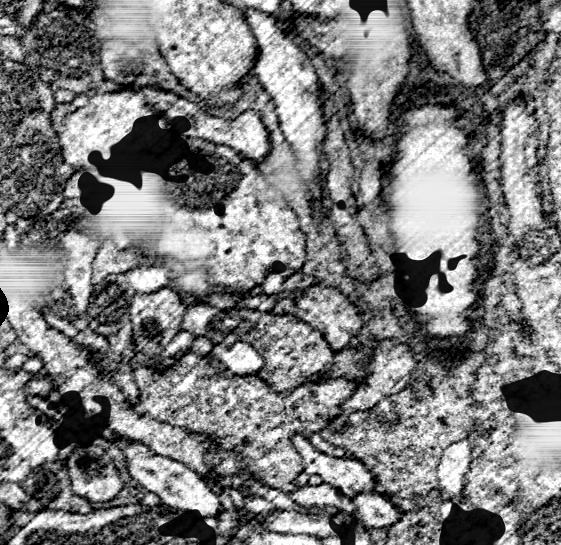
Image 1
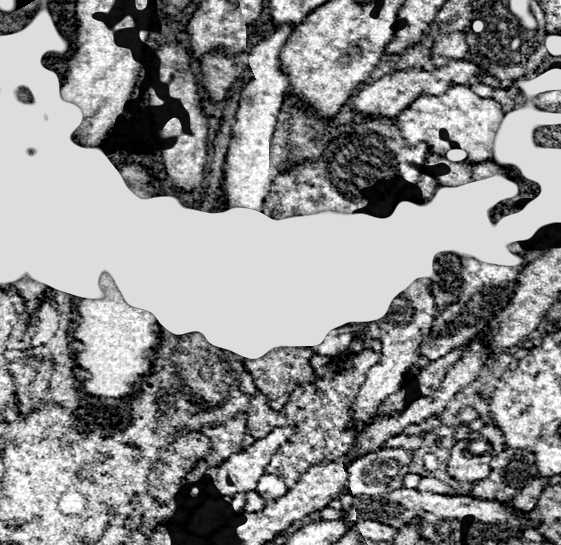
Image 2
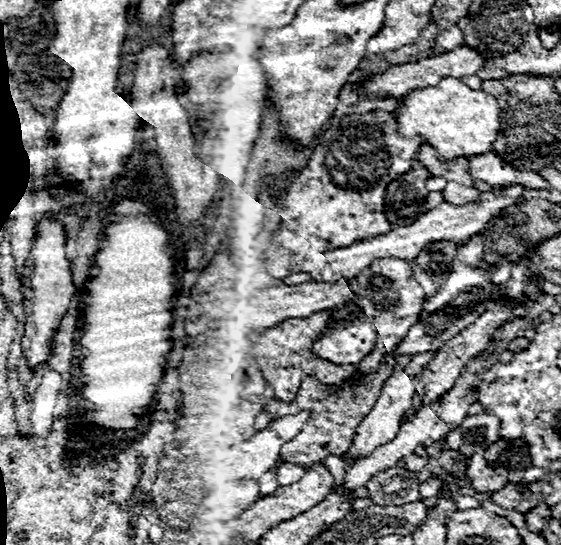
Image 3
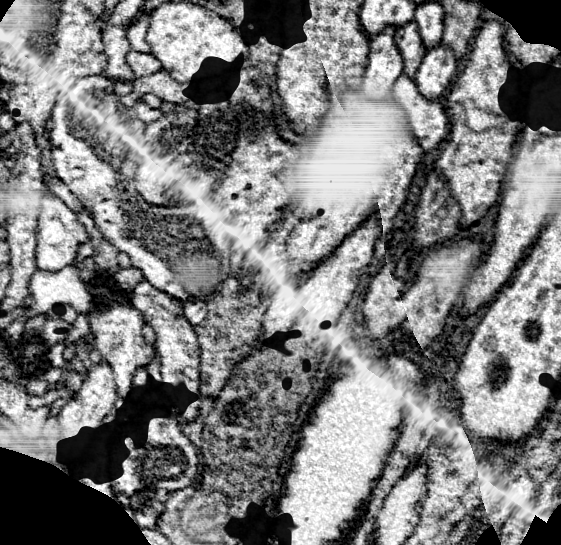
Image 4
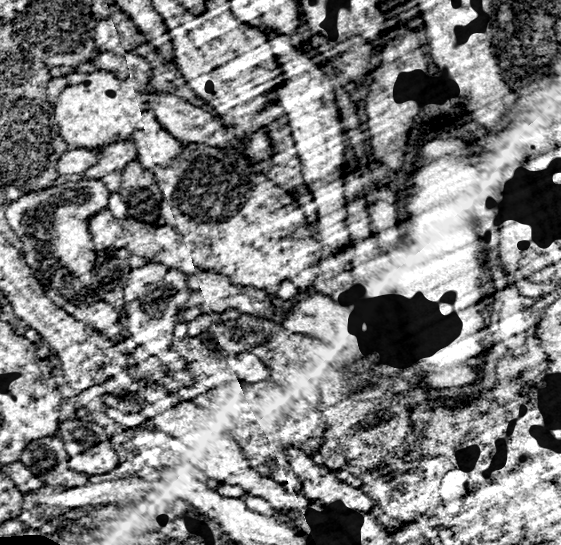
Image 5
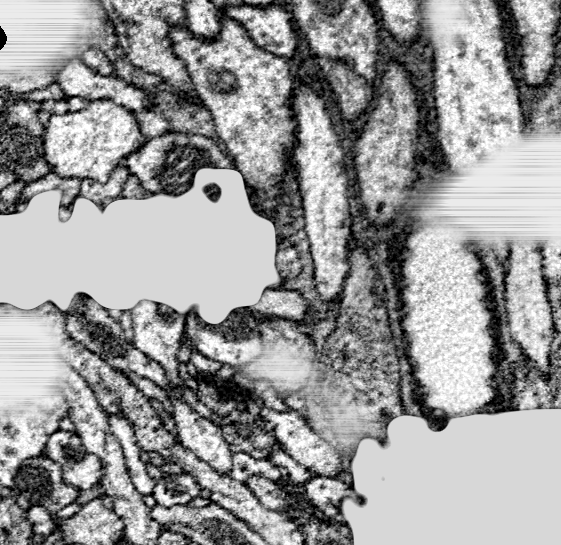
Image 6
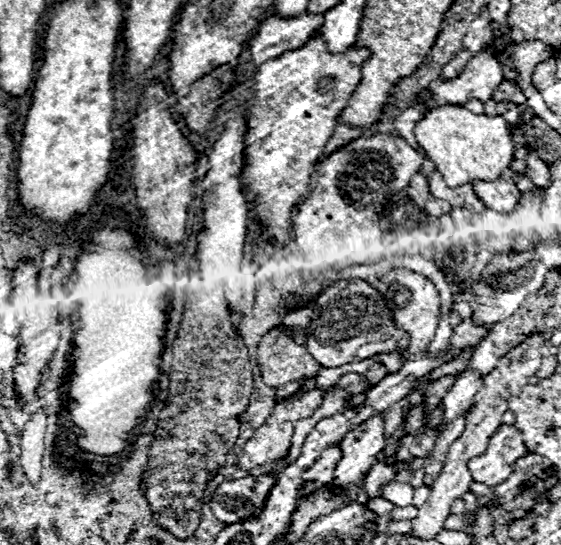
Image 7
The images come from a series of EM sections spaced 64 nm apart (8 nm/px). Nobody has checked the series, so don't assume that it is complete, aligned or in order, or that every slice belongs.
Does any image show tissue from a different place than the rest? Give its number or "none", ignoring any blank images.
none

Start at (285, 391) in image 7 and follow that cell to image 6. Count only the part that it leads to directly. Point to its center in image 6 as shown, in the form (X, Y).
(294, 402)

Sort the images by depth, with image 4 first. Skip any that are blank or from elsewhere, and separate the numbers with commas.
4, 7, 6, 3, 2, 5, 1

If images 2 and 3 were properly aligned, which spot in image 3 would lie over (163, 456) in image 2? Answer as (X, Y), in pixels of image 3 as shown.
(173, 465)

